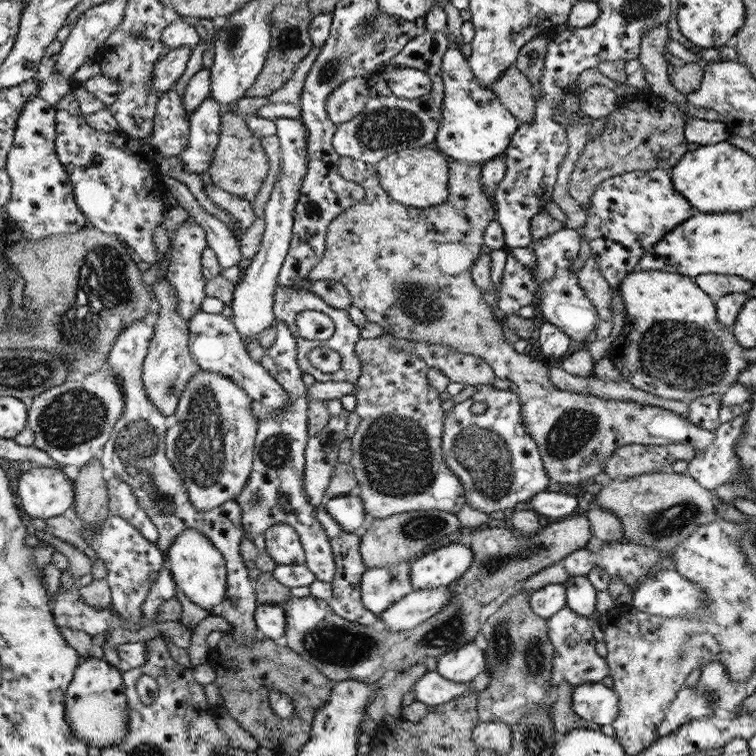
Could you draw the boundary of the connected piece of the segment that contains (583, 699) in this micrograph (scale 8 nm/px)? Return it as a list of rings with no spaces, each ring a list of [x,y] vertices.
[[[602,681],[580,684],[573,688],[572,710],[582,719],[592,722],[593,727],[613,724],[618,716],[618,695],[613,688],[604,685]]]

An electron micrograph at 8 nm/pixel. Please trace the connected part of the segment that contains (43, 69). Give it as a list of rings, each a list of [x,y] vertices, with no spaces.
[[[57,40],[48,45],[35,75],[40,84],[38,96],[43,97],[53,106],[58,104],[59,100],[64,98],[64,94],[68,94],[68,90],[72,88],[66,78],[60,77],[55,70],[56,60],[61,54],[62,45],[63,43]]]

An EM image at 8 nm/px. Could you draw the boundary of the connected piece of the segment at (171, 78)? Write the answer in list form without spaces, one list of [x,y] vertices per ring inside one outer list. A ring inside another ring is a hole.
[[[181,47],[177,50],[170,50],[163,60],[156,65],[154,79],[152,84],[155,85],[156,92],[162,96],[168,92],[187,71],[187,64],[190,62],[192,49]]]

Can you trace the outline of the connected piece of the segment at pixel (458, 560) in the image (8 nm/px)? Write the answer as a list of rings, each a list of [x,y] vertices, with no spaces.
[[[468,542],[446,543],[410,563],[410,581],[414,589],[432,589],[455,582],[472,564]]]

